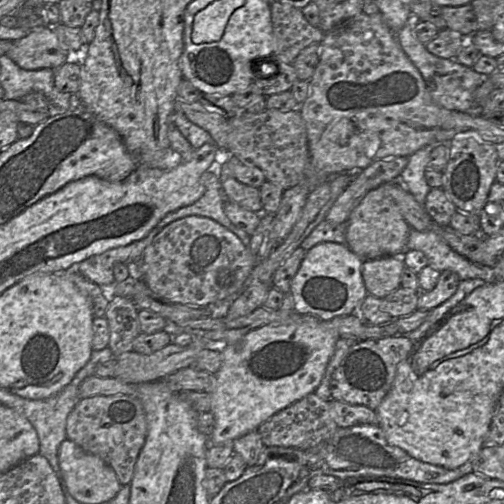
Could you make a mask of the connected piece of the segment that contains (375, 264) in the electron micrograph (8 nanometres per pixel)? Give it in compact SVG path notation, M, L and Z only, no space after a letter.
M384 256L364 261L361 272L368 295L384 299L400 288L405 268L400 256Z

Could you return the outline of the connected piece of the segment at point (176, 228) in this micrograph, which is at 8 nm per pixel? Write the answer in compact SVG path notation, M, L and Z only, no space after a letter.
M186 216L167 224L140 258L142 280L155 294L172 302L206 307L239 291L257 263L242 241L218 222Z

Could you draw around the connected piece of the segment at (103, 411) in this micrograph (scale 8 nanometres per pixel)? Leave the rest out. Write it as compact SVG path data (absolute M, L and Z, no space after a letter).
M96 395L80 399L66 423L67 438L111 466L122 486L130 484L134 476L147 431L144 408L139 399L129 395Z

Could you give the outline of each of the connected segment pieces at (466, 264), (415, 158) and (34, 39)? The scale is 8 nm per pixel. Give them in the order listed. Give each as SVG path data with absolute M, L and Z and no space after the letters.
M411 229L407 241L407 250L423 252L432 268L443 271L450 270L458 274L460 280L474 278L489 282L492 267L475 264L459 255L435 232Z
M438 143L426 145L408 157L408 163L402 171L399 181L413 195L415 200L424 205L428 192L432 189L426 183L425 172L429 155Z
M52 26L36 27L31 29L25 37L14 40L6 55L19 67L25 70L42 68L56 69L66 62L69 51L62 47Z

